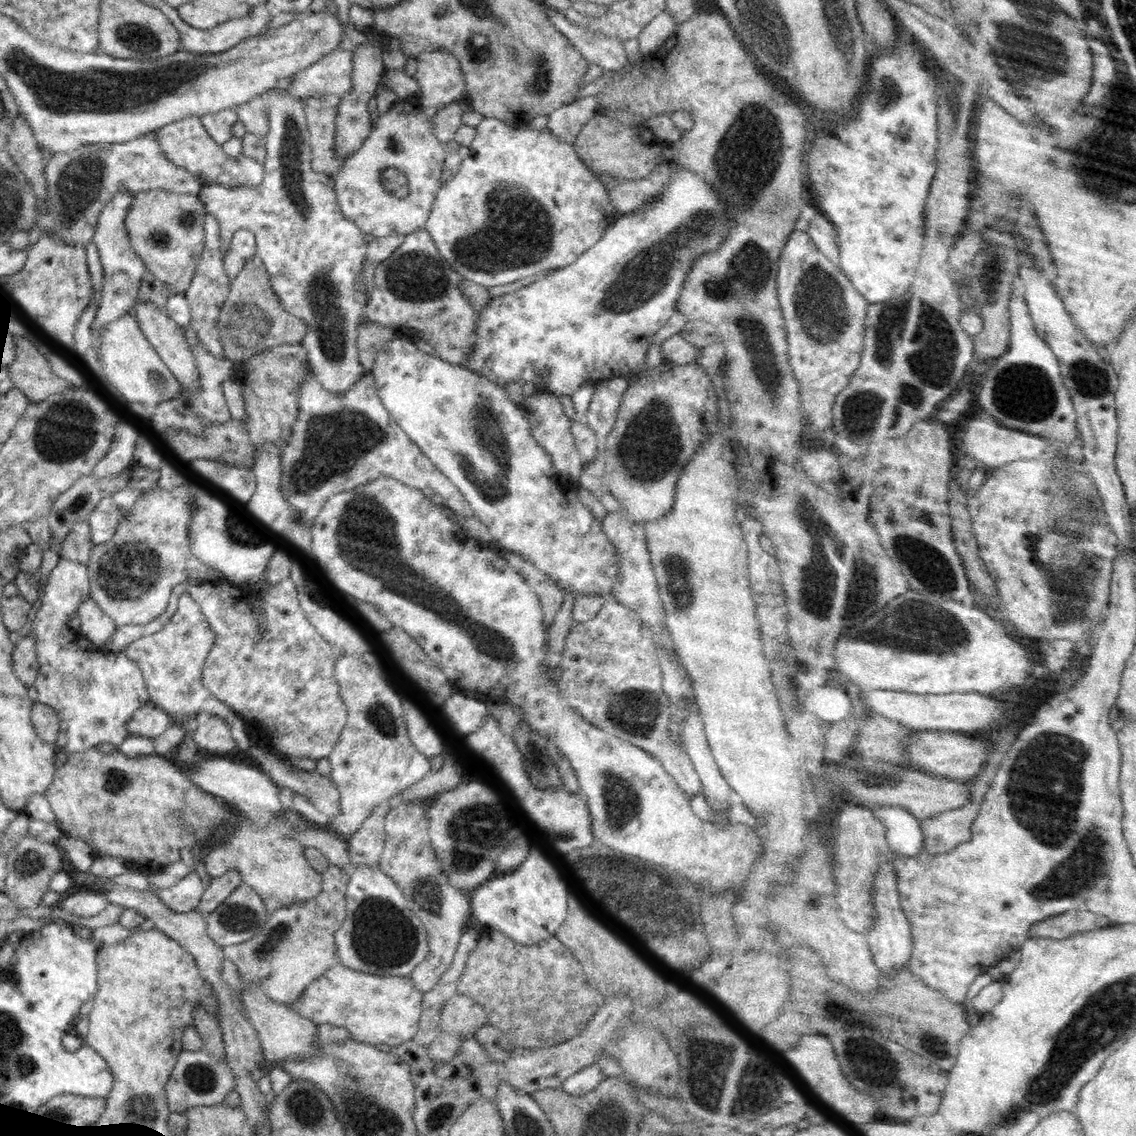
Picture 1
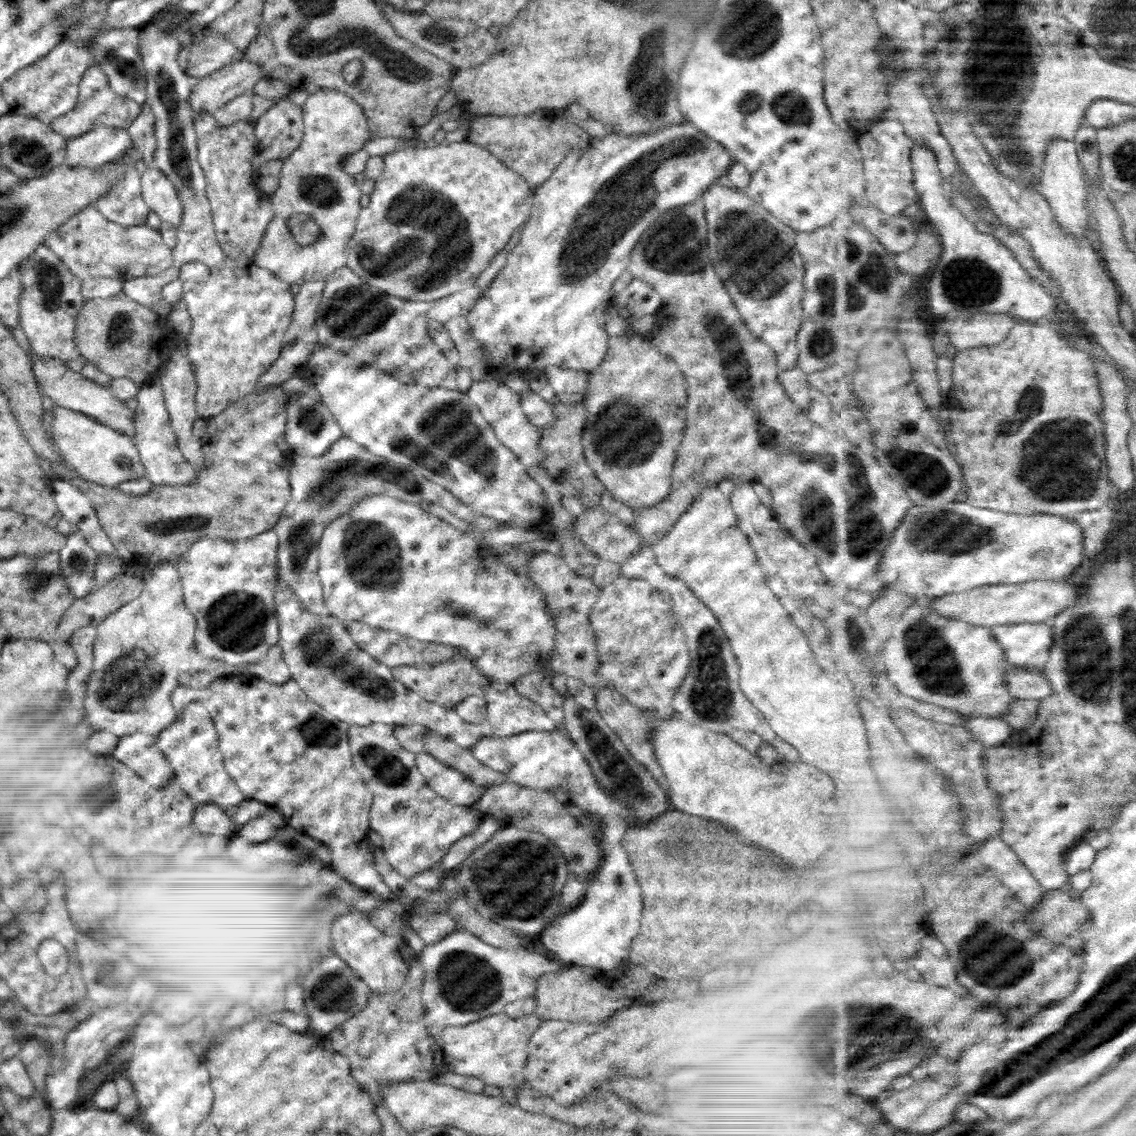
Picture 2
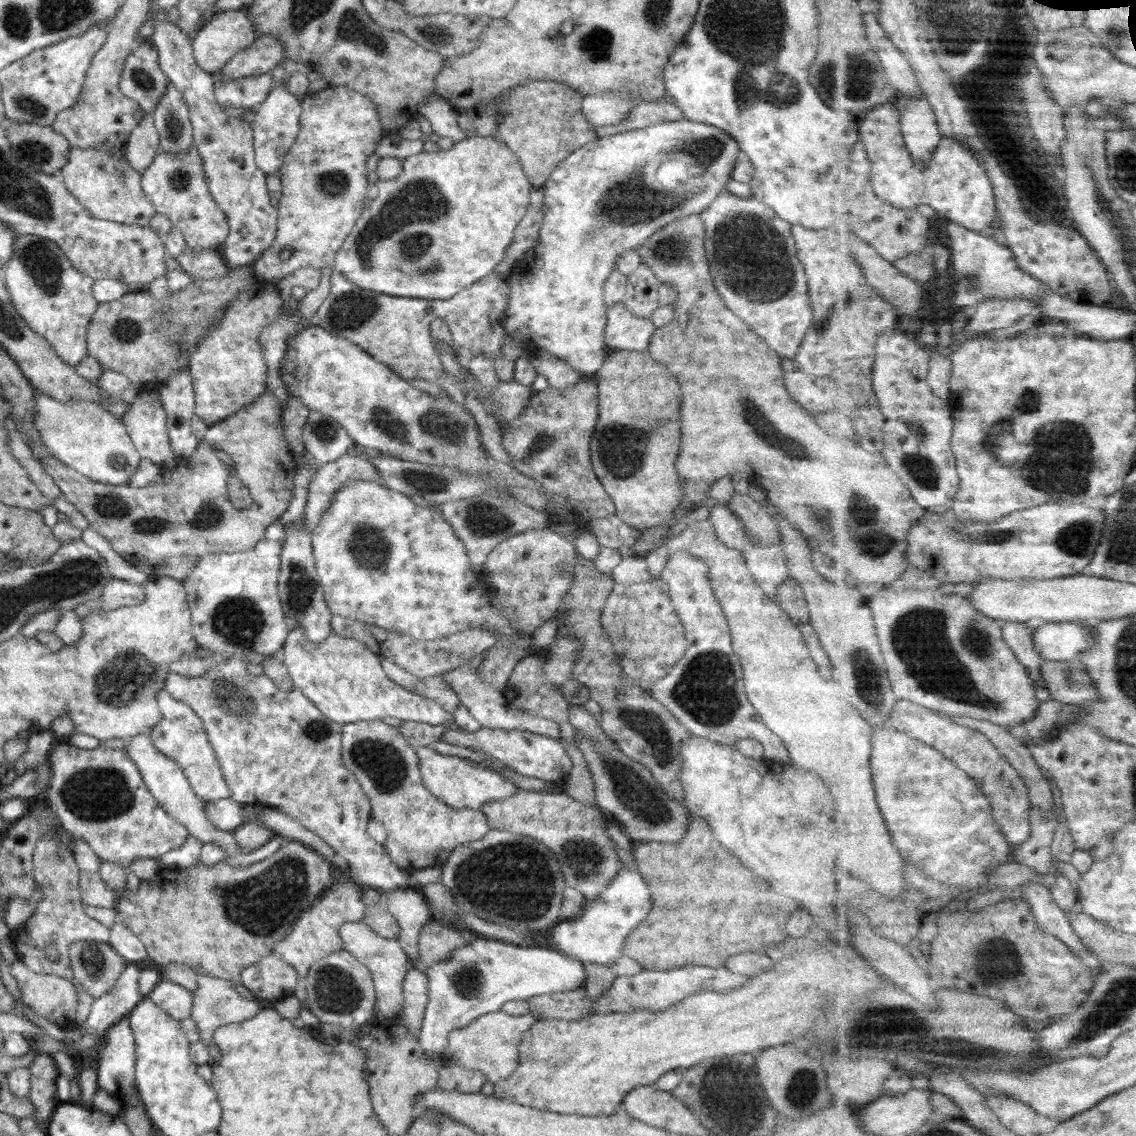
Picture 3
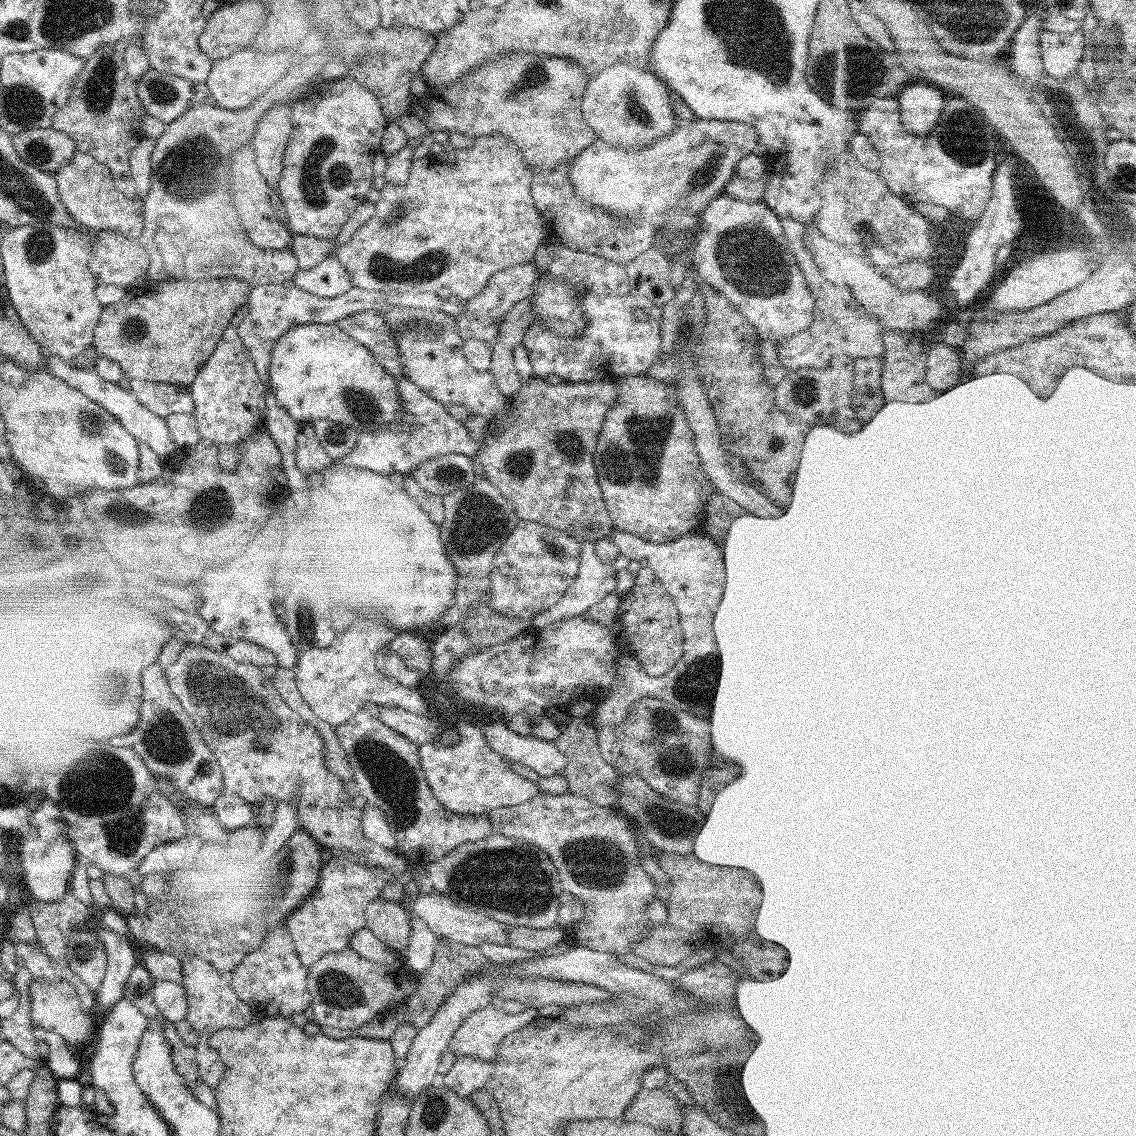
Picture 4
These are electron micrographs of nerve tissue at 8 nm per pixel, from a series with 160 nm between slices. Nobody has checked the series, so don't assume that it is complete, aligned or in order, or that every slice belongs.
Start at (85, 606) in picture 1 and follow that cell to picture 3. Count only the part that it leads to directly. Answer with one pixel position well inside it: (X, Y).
(167, 784)

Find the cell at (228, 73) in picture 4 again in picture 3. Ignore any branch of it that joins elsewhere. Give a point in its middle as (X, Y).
(249, 92)

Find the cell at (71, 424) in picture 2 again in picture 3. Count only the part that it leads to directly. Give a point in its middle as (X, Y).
(83, 435)

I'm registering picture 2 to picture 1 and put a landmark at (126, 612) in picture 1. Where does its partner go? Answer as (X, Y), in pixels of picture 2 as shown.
(146, 727)

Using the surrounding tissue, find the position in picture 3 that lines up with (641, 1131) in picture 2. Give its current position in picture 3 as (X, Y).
(641, 1131)

